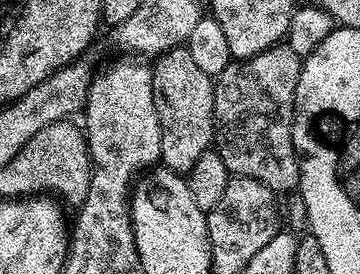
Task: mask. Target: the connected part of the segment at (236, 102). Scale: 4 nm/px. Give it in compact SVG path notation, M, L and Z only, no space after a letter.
M280 44L242 61L233 60L214 79L215 83L215 137L214 149L218 150L225 168L233 176L252 178L265 184L270 190L294 191L299 184L299 157L293 144L293 120L295 119L295 93L301 76L303 59L285 44Z

